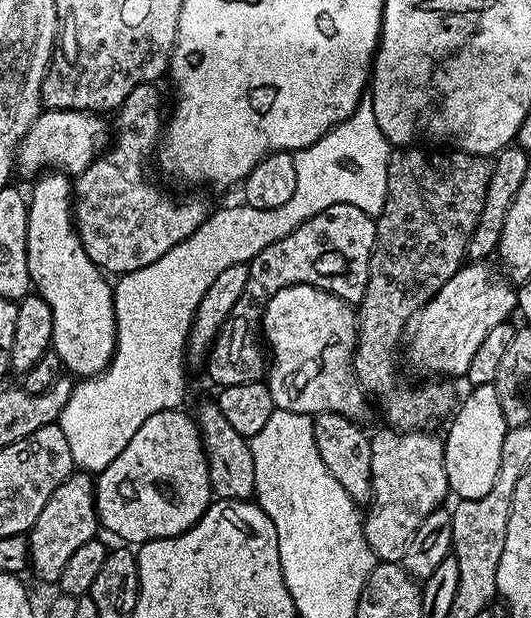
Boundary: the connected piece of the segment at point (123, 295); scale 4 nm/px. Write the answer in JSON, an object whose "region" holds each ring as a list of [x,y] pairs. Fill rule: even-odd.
{"region":[[[362,96],[360,103],[357,104],[356,111],[348,119],[336,125],[334,129],[329,130],[327,135],[323,135],[313,145],[309,145],[306,149],[296,150],[295,175],[299,180],[295,182],[295,195],[291,195],[291,199],[287,199],[287,203],[283,203],[283,207],[256,209],[250,205],[238,203],[238,205],[231,206],[230,209],[221,209],[218,213],[217,210],[210,212],[206,221],[183,243],[171,247],[171,251],[167,251],[167,255],[163,255],[163,259],[155,259],[155,263],[151,263],[151,267],[143,267],[134,273],[126,273],[118,280],[121,282],[116,282],[113,291],[113,306],[117,316],[117,349],[113,353],[113,360],[109,362],[109,366],[102,373],[97,374],[95,377],[78,380],[74,384],[71,391],[71,399],[67,399],[67,407],[63,407],[61,412],[59,424],[63,435],[67,435],[67,443],[71,447],[71,459],[78,470],[90,475],[102,473],[119,455],[119,451],[123,451],[123,447],[127,447],[127,443],[131,443],[131,438],[134,437],[135,431],[139,431],[139,427],[143,427],[143,423],[147,423],[147,419],[151,419],[151,415],[155,415],[158,409],[162,408],[163,401],[161,401],[161,397],[181,397],[184,395],[187,342],[193,316],[199,307],[199,299],[203,299],[203,295],[207,295],[207,287],[211,287],[211,283],[215,283],[215,279],[219,279],[219,275],[223,275],[223,271],[227,271],[227,267],[231,267],[235,263],[248,263],[252,261],[255,255],[259,255],[259,251],[263,251],[263,247],[271,247],[271,243],[291,235],[291,231],[295,231],[295,227],[299,227],[307,219],[311,219],[316,213],[332,205],[354,205],[359,207],[359,211],[370,215],[376,215],[383,211],[383,203],[387,199],[387,167],[389,166],[390,152],[390,143],[383,135],[383,131],[379,131],[379,123],[375,121],[372,96]]]}

